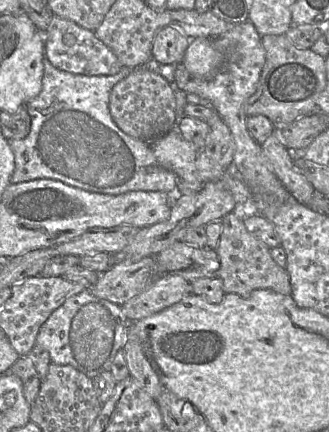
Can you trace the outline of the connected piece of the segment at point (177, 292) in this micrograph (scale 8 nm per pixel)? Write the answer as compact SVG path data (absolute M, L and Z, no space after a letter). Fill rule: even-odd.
M164 274L145 291L121 305L121 308L126 319L135 322L164 310L191 293L191 282L180 275Z

